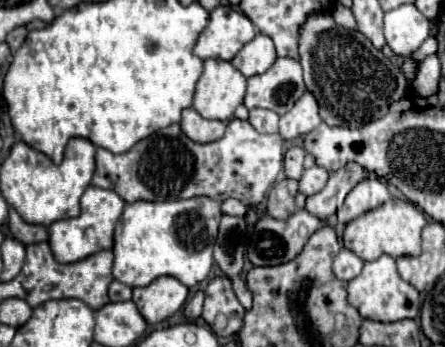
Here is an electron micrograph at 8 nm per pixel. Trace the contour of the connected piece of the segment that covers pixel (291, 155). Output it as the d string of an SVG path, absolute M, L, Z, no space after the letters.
M290 147L284 155L284 169L286 169L286 177L290 179L300 179L302 171L304 171L304 149L302 147Z

